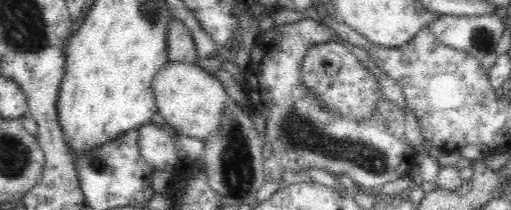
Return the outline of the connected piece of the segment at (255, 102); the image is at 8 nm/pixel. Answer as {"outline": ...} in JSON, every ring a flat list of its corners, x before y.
{"outline":[[309,17,291,24,275,24,272,31,256,38,250,61,243,70,243,88,253,112,265,118,264,140,272,148,271,156,264,162,265,181,281,183,285,170,305,172,318,168,335,176,346,174,363,192,367,188,379,189,403,177,416,163,417,151,407,140,401,108,385,96,368,119,353,121,329,111,323,99,303,85,303,58,313,46,330,41,339,43,339,36,323,21]]}

